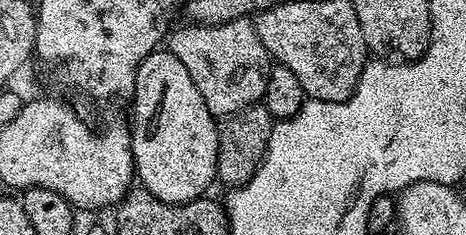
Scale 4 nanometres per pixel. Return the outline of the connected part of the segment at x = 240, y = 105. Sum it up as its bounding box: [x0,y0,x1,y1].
[166,19,270,118]

